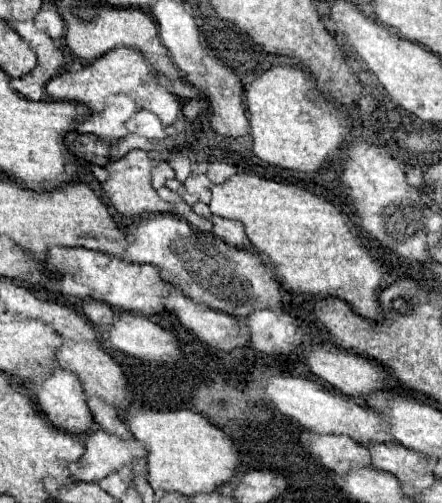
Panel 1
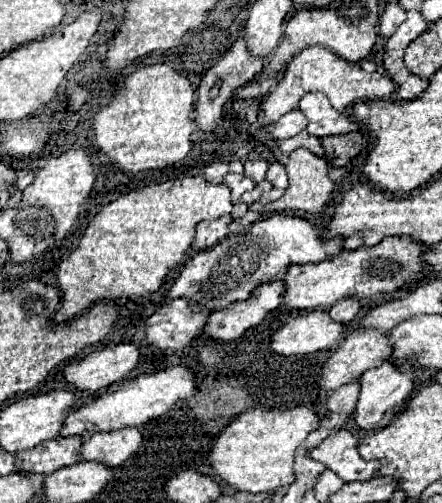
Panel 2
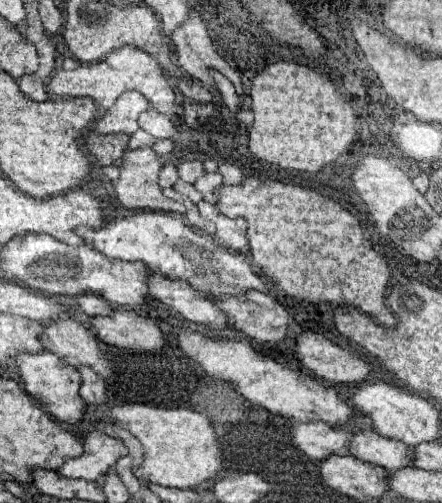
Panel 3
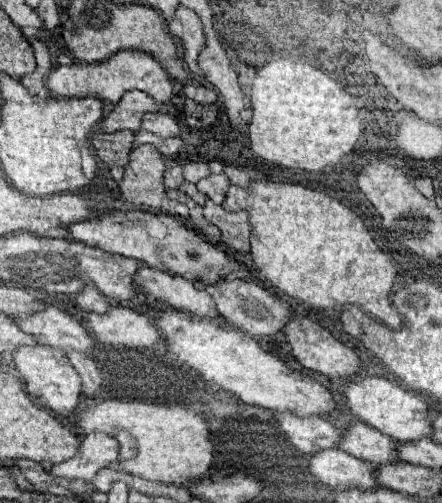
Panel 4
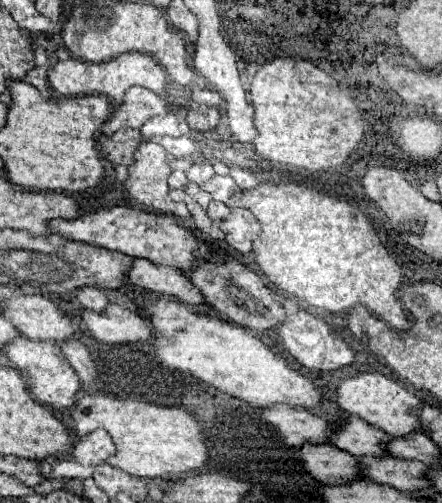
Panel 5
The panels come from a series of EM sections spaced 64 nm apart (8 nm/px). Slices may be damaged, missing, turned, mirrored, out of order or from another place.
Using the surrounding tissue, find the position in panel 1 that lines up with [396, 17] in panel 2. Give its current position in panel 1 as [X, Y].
[45, 17]

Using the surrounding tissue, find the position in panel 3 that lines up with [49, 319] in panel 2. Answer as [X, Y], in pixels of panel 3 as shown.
[392, 319]

